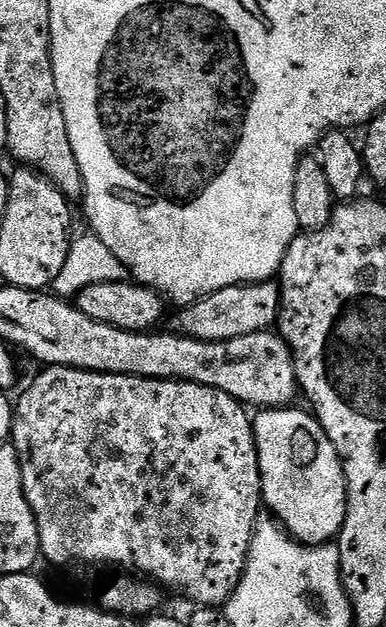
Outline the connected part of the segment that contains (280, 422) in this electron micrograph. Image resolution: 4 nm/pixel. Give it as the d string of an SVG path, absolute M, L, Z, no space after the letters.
M296 406L265 409L253 419L253 435L257 439L257 456L261 466L261 494L266 508L294 539L310 545L329 545L341 534L347 513L345 470L341 458L319 420L308 410L296 411Z

